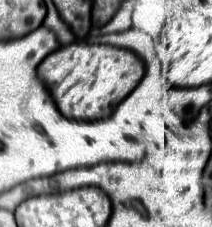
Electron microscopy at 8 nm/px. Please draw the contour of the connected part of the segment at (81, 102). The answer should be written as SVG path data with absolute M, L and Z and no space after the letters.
M74 42L46 56L38 66L38 76L52 94L58 110L72 120L108 118L116 106L136 88L144 76L144 64L134 52L114 46L88 46Z

